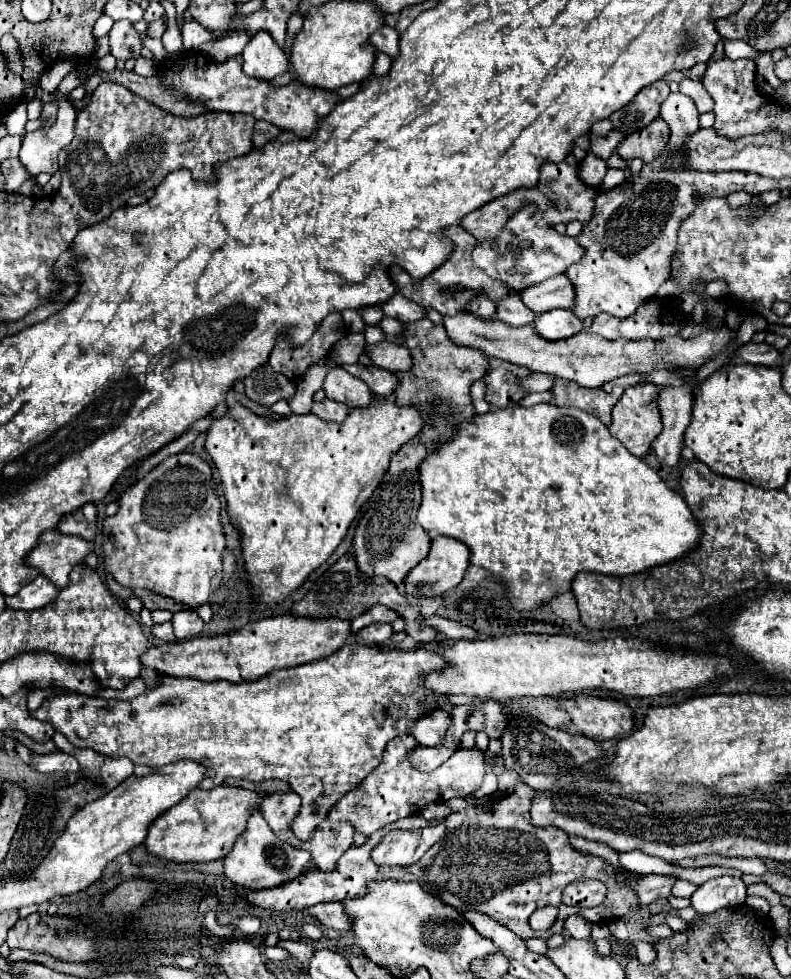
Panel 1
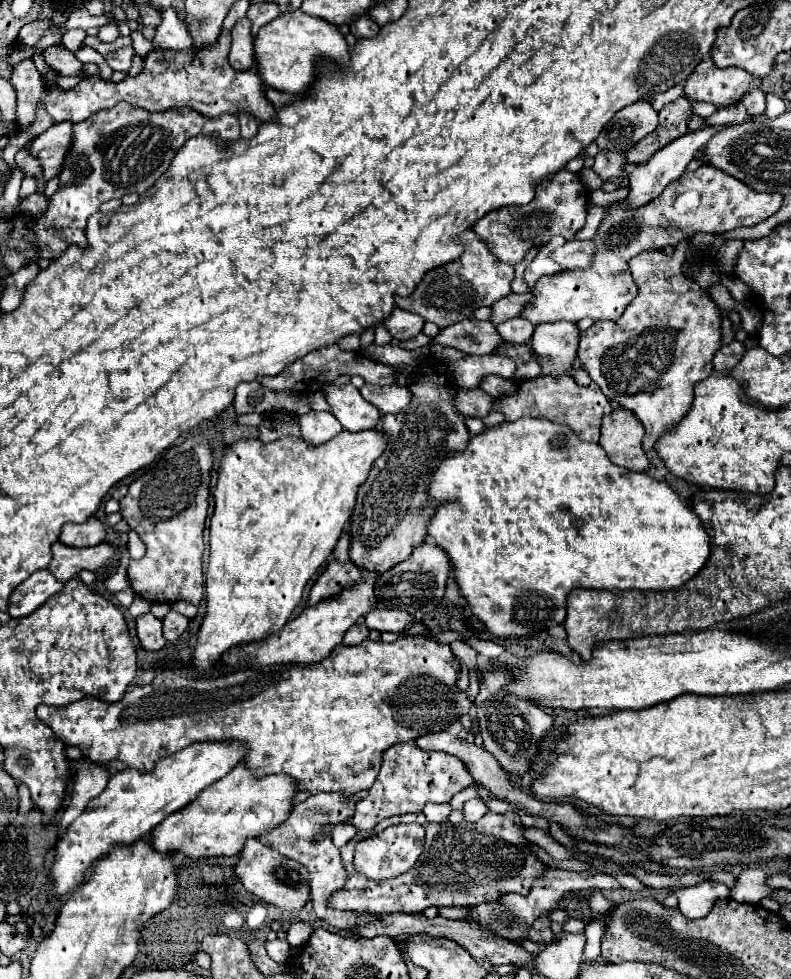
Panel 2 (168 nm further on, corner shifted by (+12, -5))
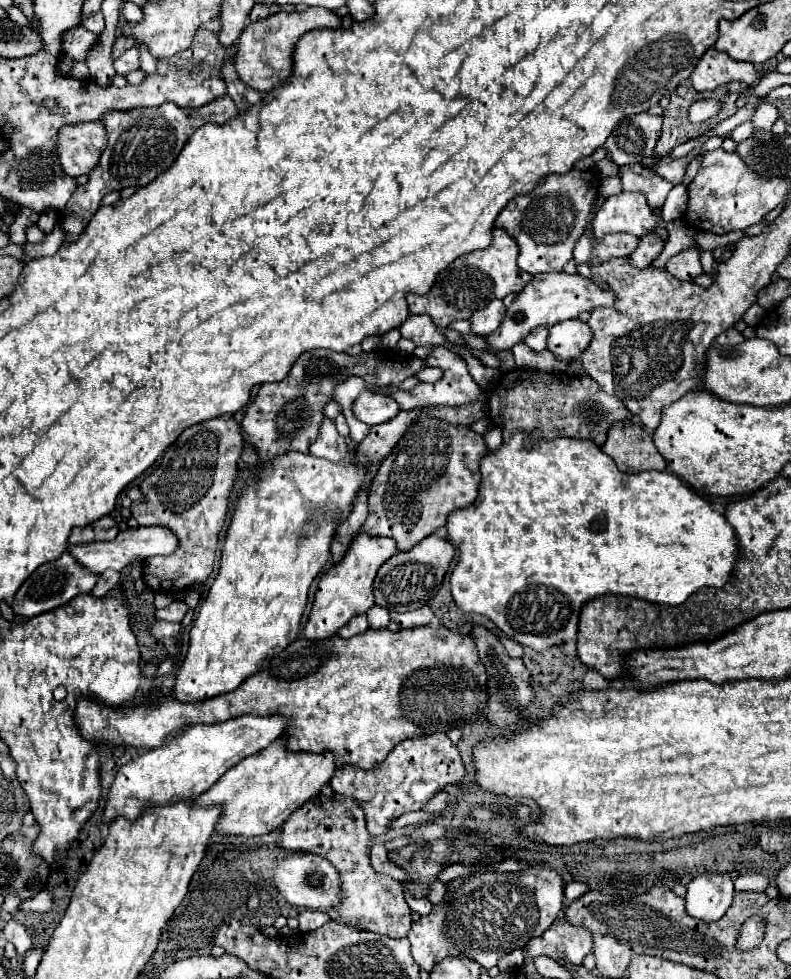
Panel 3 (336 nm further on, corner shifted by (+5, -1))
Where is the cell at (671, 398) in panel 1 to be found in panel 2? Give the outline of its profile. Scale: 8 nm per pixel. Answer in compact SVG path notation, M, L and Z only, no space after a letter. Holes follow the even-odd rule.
M688 240L686 242L680 242L672 254L664 254L662 250L652 250L652 252L644 252L644 254L638 254L636 258L632 258L628 262L630 266L630 274L638 286L638 296L628 304L628 308L624 310L624 314L618 318L618 320L598 320L594 322L594 326L590 326L588 330L582 332L580 336L580 346L578 346L578 360L580 364L586 368L586 372L590 374L592 382L598 384L598 388L604 392L606 398L610 398L612 402L616 402L618 406L630 410L632 414L636 414L636 418L642 422L646 434L644 434L644 440L642 440L642 448L648 452L654 448L656 440L670 428L676 426L676 422L680 422L684 418L684 414L688 412L688 408L692 406L692 398L694 398L694 384L696 382L702 382L704 378L708 378L712 374L712 358L716 354L716 350L722 346L720 338L722 338L722 314L716 306L716 302L710 298L710 294L706 290L702 290L692 278L684 278L682 272L680 272L680 264L682 264L682 254L680 250L686 250L688 248Z

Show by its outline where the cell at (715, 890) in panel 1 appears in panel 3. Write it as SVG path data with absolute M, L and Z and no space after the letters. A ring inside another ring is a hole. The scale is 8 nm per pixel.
M703 874L687 884L687 914L703 920L719 920L733 900L733 880L729 874Z

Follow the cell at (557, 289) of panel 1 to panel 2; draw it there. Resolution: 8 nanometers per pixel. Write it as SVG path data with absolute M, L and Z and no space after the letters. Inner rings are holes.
M508 294L506 298L500 298L500 302L494 302L490 306L490 322L496 326L500 322L506 322L510 318L516 318L520 310L530 302L532 294Z

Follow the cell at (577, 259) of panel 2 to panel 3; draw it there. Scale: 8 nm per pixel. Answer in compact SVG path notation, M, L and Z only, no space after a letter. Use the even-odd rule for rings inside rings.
M607 234L605 238L601 238L599 242L595 242L593 250L591 250L591 258L589 264L597 266L601 262L607 262L611 258L619 258L619 256L629 256L639 244L639 238L633 234Z

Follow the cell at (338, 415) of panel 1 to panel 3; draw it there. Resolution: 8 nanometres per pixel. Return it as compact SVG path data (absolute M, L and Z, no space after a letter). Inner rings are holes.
M323 418L321 422L321 428L319 428L319 436L317 440L311 444L309 452L313 456L319 456L319 458L327 458L327 460L343 460L347 458L347 442L345 438L337 432L335 428L335 420L331 418Z

